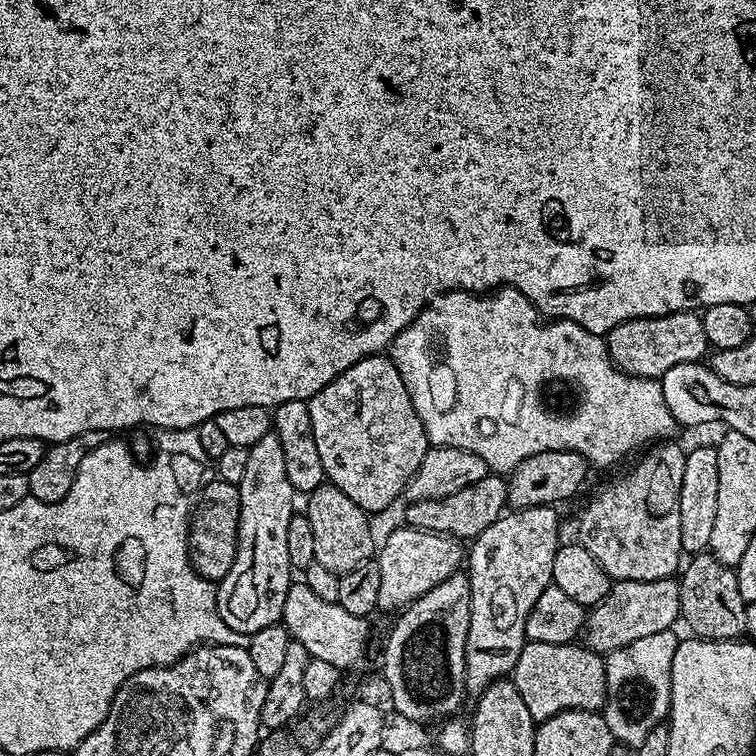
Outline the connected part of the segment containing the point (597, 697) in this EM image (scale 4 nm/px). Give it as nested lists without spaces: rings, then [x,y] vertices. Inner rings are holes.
[[[525,643],[510,673],[526,710],[530,710],[533,721],[543,722],[551,716],[569,710],[596,710],[605,703],[604,661],[587,647],[575,648],[575,643],[534,644]]]

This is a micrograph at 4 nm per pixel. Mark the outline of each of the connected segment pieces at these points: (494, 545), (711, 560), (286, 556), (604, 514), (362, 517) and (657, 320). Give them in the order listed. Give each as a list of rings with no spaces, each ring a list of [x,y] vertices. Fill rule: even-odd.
[[[550,504],[542,506],[530,506],[505,511],[486,530],[482,530],[480,536],[471,541],[470,551],[466,556],[466,575],[468,585],[472,588],[472,605],[470,606],[470,624],[474,620],[488,620],[494,606],[512,606],[514,608],[514,622],[524,622],[537,597],[542,590],[552,584],[552,571],[554,570],[554,558],[558,547],[560,534],[560,520],[556,517],[557,509]]]
[[[708,550],[695,553],[689,560],[692,561],[683,565],[678,576],[680,616],[683,622],[685,620],[688,623],[688,628],[692,631],[689,633],[702,640],[734,640],[743,637],[748,631],[748,605],[745,604],[742,594],[738,594],[738,578],[735,571]]]
[[[249,466],[246,474],[242,474],[242,482],[238,487],[240,490],[240,534],[236,537],[236,557],[230,570],[224,575],[224,579],[219,581],[216,589],[216,609],[222,622],[226,622],[230,630],[251,634],[281,619],[288,586],[294,580],[290,553],[286,551],[286,530],[290,530],[290,522],[294,515],[294,509],[292,509],[294,489],[286,478],[286,470],[282,466],[276,466],[273,472],[256,472],[255,467]]]
[[[664,442],[661,448],[656,448],[629,476],[621,478],[617,484],[612,484],[588,509],[584,512],[584,517],[580,520],[580,532],[582,543],[585,548],[590,550],[590,554],[594,554],[596,561],[602,566],[602,570],[606,570],[606,574],[613,580],[633,580],[634,582],[654,582],[655,580],[675,577],[678,569],[681,567],[682,559],[682,522],[680,521],[680,495],[682,494],[682,470],[684,469],[685,449],[680,449],[678,445],[672,444],[676,442]]]
[[[325,482],[314,489],[307,500],[306,515],[310,522],[310,530],[314,530],[316,563],[324,566],[336,577],[353,572],[355,568],[365,567],[376,548],[372,528],[368,525],[369,513],[360,509],[350,498],[346,498],[346,494],[342,494],[342,490],[331,482]]]
[[[695,311],[627,320],[607,332],[606,345],[609,361],[621,373],[627,377],[641,378],[663,377],[666,370],[679,364],[703,361],[710,352],[704,321]]]

